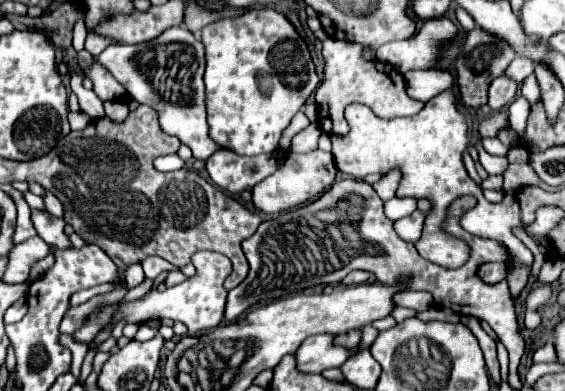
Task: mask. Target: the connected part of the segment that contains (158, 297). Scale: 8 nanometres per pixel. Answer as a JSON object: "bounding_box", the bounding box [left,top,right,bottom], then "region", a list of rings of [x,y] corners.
{"bounding_box":[74,251,232,345],"region":[[[198,251],[191,260],[196,269],[194,277],[188,277],[184,283],[178,283],[178,285],[168,287],[164,291],[148,291],[144,297],[140,297],[136,301],[100,305],[98,311],[94,311],[86,319],[86,323],[74,333],[74,341],[90,345],[106,327],[116,327],[116,323],[120,323],[120,321],[138,323],[138,325],[152,321],[152,319],[182,321],[188,327],[188,335],[198,335],[198,333],[216,329],[224,319],[224,307],[226,307],[228,291],[224,289],[222,283],[230,275],[232,263],[224,255],[213,251]]]}

